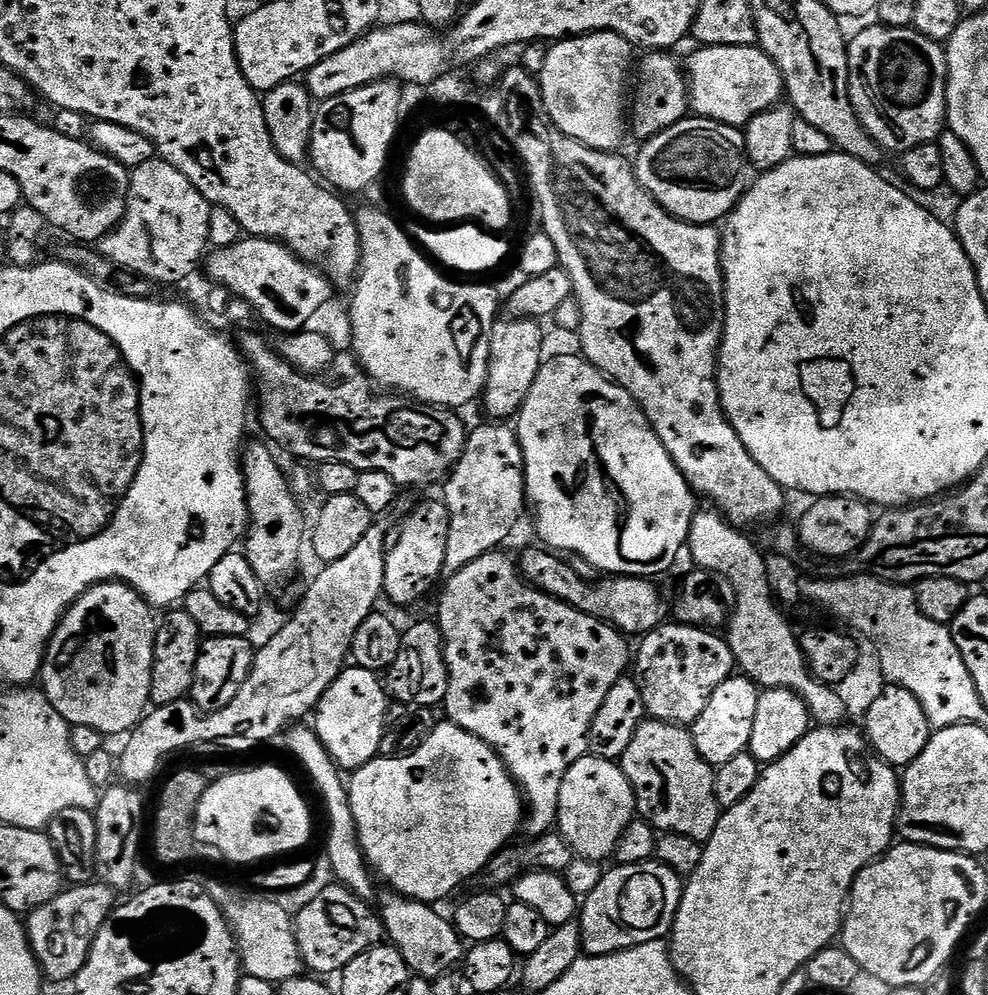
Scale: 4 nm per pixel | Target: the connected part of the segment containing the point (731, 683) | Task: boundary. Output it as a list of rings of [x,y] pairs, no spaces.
[[[743,674],[729,676],[706,702],[706,710],[690,726],[692,741],[698,754],[706,763],[719,766],[738,758],[738,754],[748,751],[750,733],[754,730],[754,713],[758,711],[761,689]]]

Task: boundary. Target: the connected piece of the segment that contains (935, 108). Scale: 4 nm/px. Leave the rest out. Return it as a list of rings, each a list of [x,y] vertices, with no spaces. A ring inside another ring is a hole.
[[[872,22],[848,44],[848,97],[860,124],[885,153],[902,154],[914,146],[931,144],[946,128],[948,111],[948,53],[945,45],[931,40],[915,28],[891,28]]]

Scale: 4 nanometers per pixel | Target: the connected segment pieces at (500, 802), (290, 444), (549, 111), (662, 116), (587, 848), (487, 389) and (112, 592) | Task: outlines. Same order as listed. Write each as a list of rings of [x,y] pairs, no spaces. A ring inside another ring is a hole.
[[[451,722],[437,723],[436,729],[426,738],[416,749],[407,754],[399,756],[381,755],[375,760],[371,760],[366,766],[362,766],[357,772],[351,773],[346,784],[350,806],[353,808],[354,822],[357,823],[357,834],[360,840],[361,850],[370,865],[371,871],[381,880],[388,883],[389,889],[395,890],[401,896],[408,896],[411,900],[423,900],[425,902],[437,902],[444,900],[459,884],[467,882],[471,876],[476,876],[487,869],[488,864],[502,849],[509,847],[517,839],[516,831],[521,831],[526,820],[526,805],[524,797],[516,783],[512,780],[512,775],[506,770],[506,766],[500,760],[493,748],[482,738],[462,730]]]
[[[256,330],[245,331],[241,336],[244,337],[238,340],[238,351],[254,377],[255,391],[256,388],[260,391],[260,424],[269,436],[267,439],[277,449],[285,448],[304,460],[346,462],[346,466],[354,466],[359,473],[390,474],[390,478],[394,478],[401,489],[420,488],[435,480],[443,481],[463,455],[466,427],[456,417],[459,415],[455,411],[437,408],[435,404],[409,402],[396,394],[375,396],[372,393],[374,382],[355,355],[337,355],[330,369],[332,380],[324,380],[328,378],[307,376],[306,373],[291,368],[275,347],[271,343],[267,344]]]
[[[589,32],[586,36],[573,36],[569,39],[553,43],[548,49],[548,57],[546,58],[546,66],[542,66],[542,74],[539,76],[540,93],[544,99],[544,112],[547,119],[560,131],[566,134],[571,140],[582,142],[586,146],[590,146],[599,152],[616,152],[619,144],[624,140],[624,132],[626,136],[626,96],[624,100],[624,79],[628,76],[628,71],[633,71],[634,60],[632,64],[633,45],[628,43],[626,38],[622,38],[616,32]]]
[[[652,50],[647,53],[644,61],[639,61],[640,81],[636,84],[636,97],[630,100],[630,132],[646,141],[657,136],[662,130],[674,126],[679,120],[685,119],[690,112],[688,94],[688,77],[683,63],[680,64],[668,50]]]
[[[591,754],[582,757],[562,778],[562,794],[558,794],[560,837],[572,847],[579,859],[604,862],[615,853],[622,830],[637,815],[636,795],[615,760]]]
[[[536,318],[507,319],[501,319],[492,328],[488,377],[482,393],[487,419],[492,422],[508,422],[519,417],[520,407],[526,402],[530,386],[534,386],[534,378],[538,378],[538,370],[546,359],[541,321]]]
[[[105,582],[86,589],[79,596],[54,630],[44,652],[39,683],[44,697],[62,714],[69,725],[90,726],[105,738],[123,737],[144,719],[152,699],[152,663],[157,621],[152,620],[153,609],[148,601],[128,584]]]

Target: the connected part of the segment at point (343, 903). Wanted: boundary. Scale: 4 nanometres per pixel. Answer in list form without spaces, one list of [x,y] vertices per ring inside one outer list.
[[[343,886],[324,888],[313,895],[308,905],[294,918],[296,925],[296,941],[304,968],[309,973],[328,975],[339,974],[358,954],[385,943],[384,924],[374,911],[373,905],[360,900],[350,889]]]

